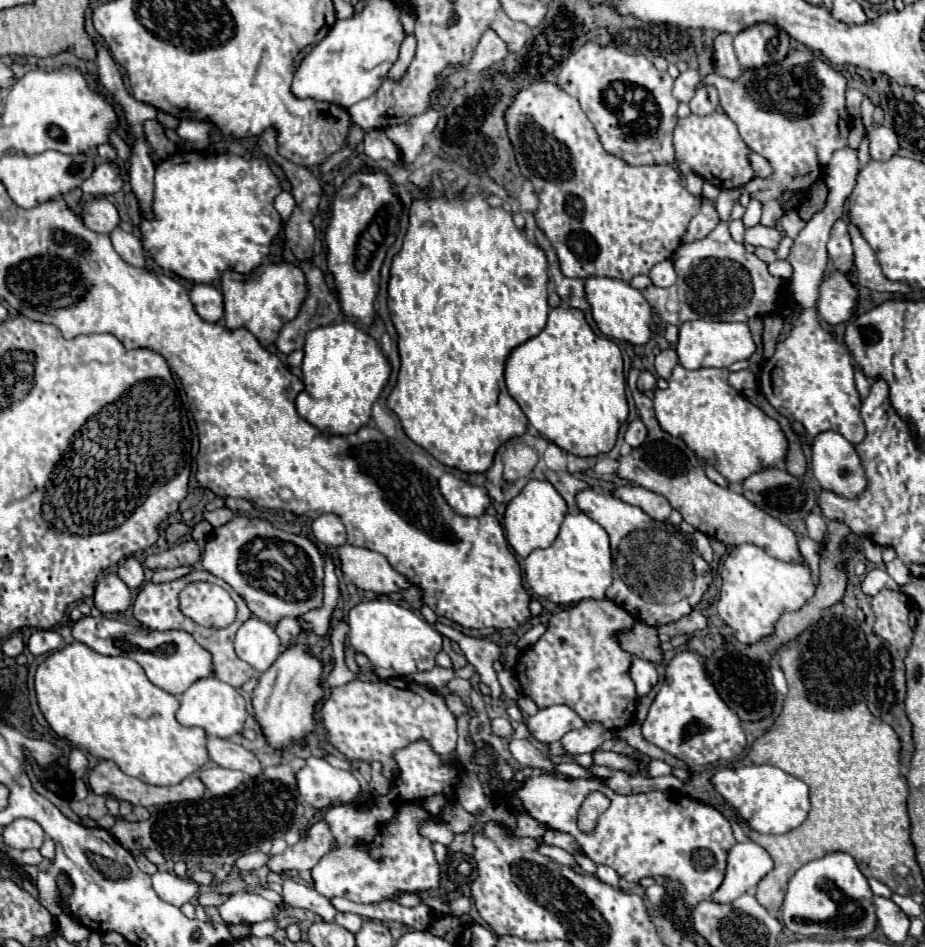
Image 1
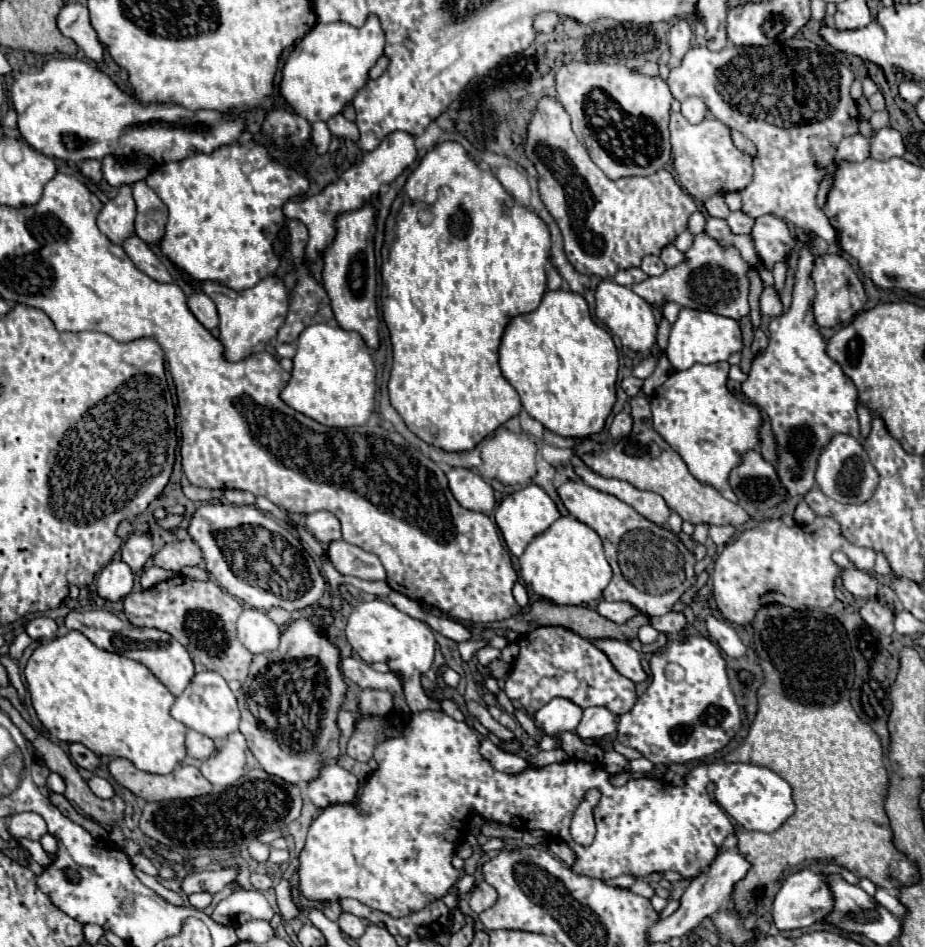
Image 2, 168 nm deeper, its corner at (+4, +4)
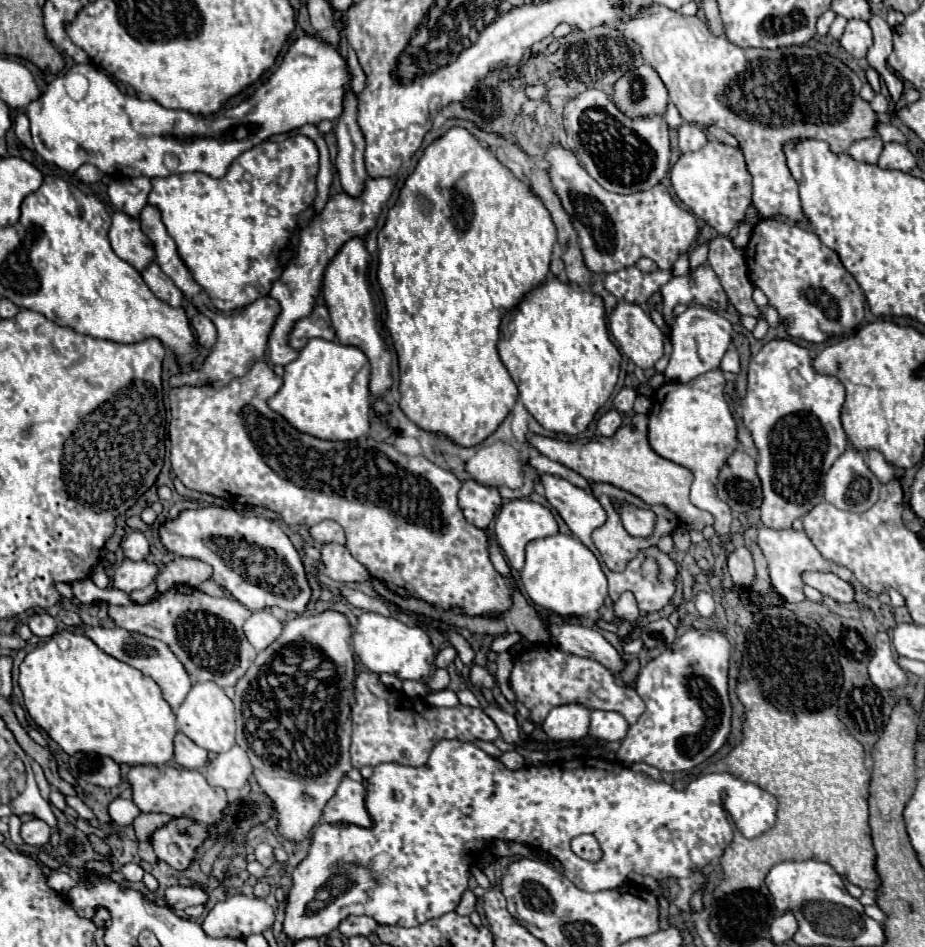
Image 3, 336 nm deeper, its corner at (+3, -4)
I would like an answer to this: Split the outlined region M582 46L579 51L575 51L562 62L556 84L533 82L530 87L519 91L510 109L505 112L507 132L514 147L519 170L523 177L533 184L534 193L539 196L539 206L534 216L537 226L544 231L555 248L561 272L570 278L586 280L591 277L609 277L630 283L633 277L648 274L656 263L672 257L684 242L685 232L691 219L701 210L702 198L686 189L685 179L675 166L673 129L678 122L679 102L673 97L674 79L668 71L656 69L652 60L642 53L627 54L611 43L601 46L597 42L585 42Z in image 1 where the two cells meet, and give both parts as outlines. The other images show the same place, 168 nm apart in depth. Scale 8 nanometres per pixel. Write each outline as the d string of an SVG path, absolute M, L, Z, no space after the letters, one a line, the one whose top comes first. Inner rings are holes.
M611 43L582 46L562 62L557 84L577 99L605 152L630 166L675 165L673 129L679 102L673 97L674 79L668 71L656 69L642 53L627 54Z
M533 82L530 87L519 91L519 94L513 100L510 109L505 112L507 123L507 132L514 147L517 166L524 178L526 178L534 187L534 193L539 196L539 206L534 212L537 226L540 227L549 238L555 248L557 258L561 267L561 272L566 277L589 279L591 277L609 277L619 279L630 283L633 277L641 274L648 274L656 263L672 257L676 249L684 242L685 232L691 219L701 210L702 198L695 196L686 189L685 179L681 176L675 165L656 165L656 166L630 166L618 157L614 157L605 152L598 142L597 133L593 130L593 124L577 102L577 99L568 95L559 88L558 84L553 82Z

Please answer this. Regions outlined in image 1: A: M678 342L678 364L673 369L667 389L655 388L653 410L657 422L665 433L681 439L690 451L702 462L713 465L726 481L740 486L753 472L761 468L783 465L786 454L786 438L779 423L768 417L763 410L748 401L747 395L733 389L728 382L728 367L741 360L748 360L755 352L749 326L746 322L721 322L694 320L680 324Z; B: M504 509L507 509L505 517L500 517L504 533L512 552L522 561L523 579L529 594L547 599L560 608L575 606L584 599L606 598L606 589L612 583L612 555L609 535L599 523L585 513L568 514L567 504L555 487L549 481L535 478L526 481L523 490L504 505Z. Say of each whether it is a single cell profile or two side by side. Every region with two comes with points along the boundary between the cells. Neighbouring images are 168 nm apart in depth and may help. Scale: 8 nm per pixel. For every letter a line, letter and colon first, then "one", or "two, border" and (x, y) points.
A: two, border (678, 364), (690, 369), (702, 367), (727, 368)
B: two, border (567, 513), (551, 544), (544, 548), (535, 548), (522, 561)

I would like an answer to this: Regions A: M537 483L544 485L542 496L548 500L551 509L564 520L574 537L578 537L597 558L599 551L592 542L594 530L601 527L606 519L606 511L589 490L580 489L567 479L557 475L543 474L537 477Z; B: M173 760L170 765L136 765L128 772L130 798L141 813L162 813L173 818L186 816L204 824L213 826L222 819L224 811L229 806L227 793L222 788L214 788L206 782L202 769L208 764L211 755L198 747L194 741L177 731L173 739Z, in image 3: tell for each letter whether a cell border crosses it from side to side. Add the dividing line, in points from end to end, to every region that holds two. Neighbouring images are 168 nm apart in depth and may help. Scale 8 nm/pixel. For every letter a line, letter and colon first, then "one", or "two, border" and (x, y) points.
A: one
B: two, border (173, 764), (180, 768), (201, 770)

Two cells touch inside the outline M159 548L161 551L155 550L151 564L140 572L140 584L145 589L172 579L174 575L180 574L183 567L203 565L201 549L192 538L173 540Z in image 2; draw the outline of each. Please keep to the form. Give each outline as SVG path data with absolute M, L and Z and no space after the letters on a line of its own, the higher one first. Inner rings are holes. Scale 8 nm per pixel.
M192 538L185 540L173 540L161 545L161 551L155 550L151 558L151 565L165 570L173 570L180 574L186 566L203 565L203 556L200 547Z
M149 564L140 572L140 584L143 588L149 589L158 585L158 583L163 583L163 581L167 579L172 579L174 575L176 575L176 572L173 572L173 570L165 570L161 567Z

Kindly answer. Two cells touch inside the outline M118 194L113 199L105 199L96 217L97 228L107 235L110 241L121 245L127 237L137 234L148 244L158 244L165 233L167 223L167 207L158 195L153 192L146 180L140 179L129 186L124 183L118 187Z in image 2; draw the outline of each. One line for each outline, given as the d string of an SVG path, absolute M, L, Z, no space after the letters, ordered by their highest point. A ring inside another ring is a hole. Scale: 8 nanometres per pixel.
M146 180L132 184L132 197L136 203L135 234L148 244L158 244L165 233L167 207L153 192Z
M124 183L118 189L116 197L103 201L96 225L110 241L121 245L127 237L135 234L136 203L132 197L132 186Z

